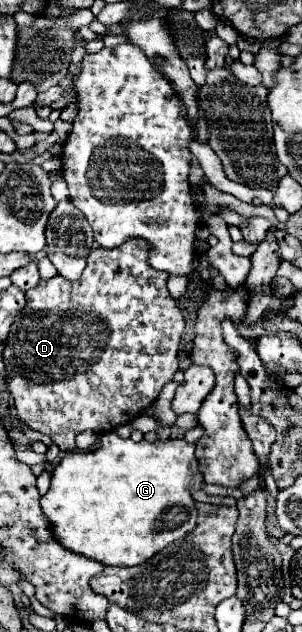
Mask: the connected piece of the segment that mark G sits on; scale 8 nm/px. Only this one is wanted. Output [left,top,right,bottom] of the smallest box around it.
[41,432,203,566]

